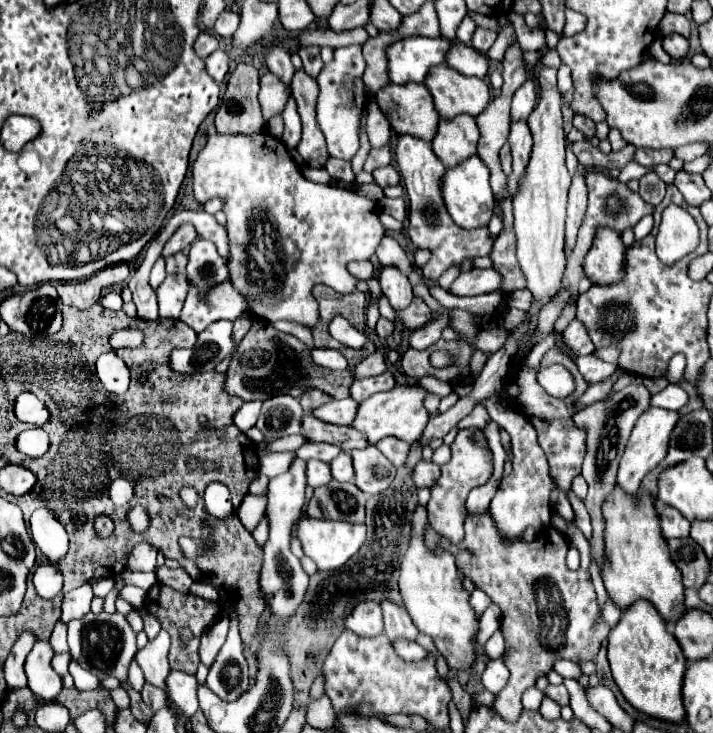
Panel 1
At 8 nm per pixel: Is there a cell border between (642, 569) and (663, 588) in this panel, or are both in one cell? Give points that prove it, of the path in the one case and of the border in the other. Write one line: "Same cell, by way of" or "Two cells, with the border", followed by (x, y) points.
Same cell, by way of (654, 581)

